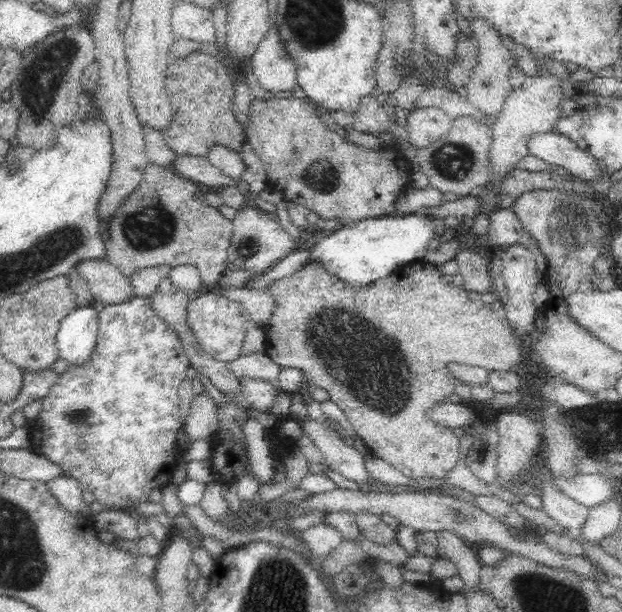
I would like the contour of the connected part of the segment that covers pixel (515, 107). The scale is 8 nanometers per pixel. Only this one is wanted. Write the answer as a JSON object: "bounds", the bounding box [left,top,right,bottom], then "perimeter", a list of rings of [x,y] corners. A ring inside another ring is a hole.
{"bounds":[489,73,566,184],"perimeter":[[[550,73],[528,75],[520,87],[506,97],[502,110],[497,115],[493,130],[492,144],[489,150],[491,168],[494,168],[495,179],[492,184],[498,184],[500,175],[509,175],[519,166],[519,162],[526,155],[530,155],[528,141],[531,136],[552,131],[554,123],[561,115],[561,100],[566,94],[562,92],[562,81],[552,77]]]}

